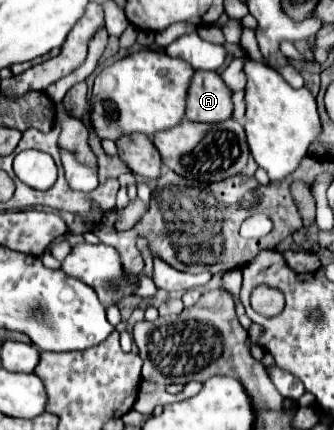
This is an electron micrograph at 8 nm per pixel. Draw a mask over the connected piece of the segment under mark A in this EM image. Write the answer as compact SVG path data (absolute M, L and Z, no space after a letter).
M195 70L187 90L187 118L195 122L223 122L231 118L231 92L217 72Z

